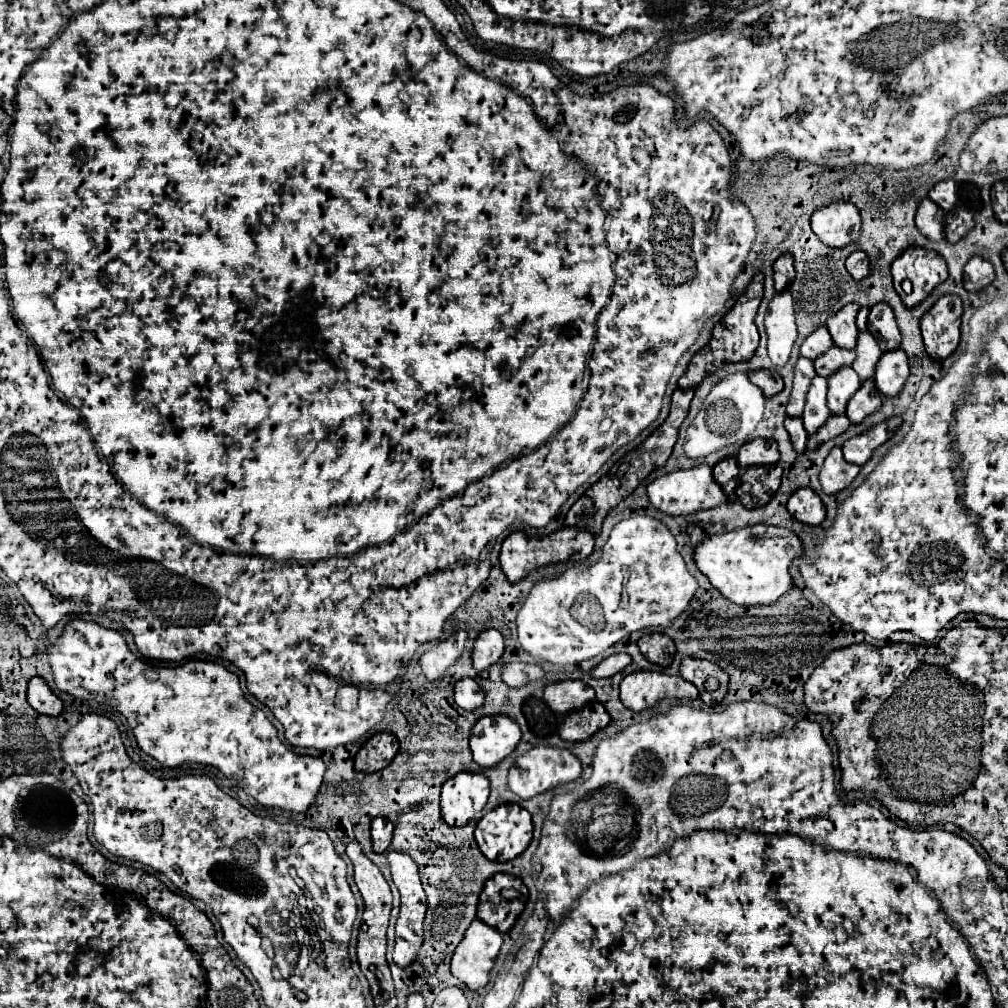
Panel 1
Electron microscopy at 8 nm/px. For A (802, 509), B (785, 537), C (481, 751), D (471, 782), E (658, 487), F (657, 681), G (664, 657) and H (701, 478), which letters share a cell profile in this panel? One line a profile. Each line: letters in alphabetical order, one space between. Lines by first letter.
A
B
C
D
E H
F
G

